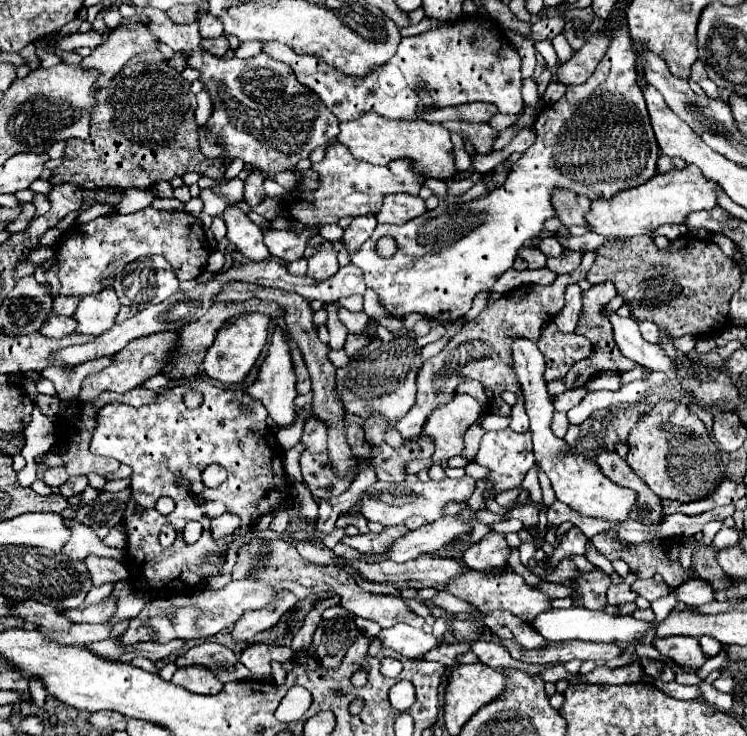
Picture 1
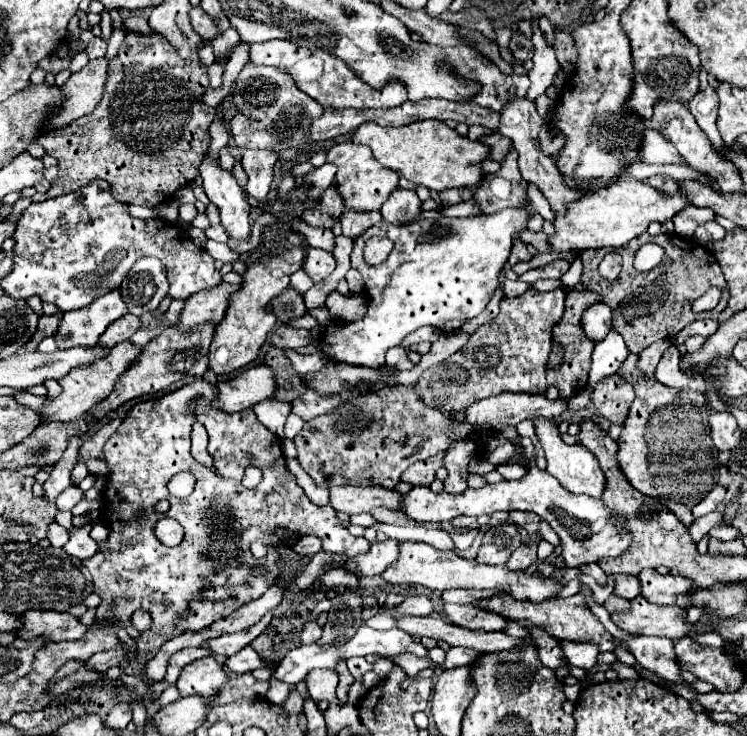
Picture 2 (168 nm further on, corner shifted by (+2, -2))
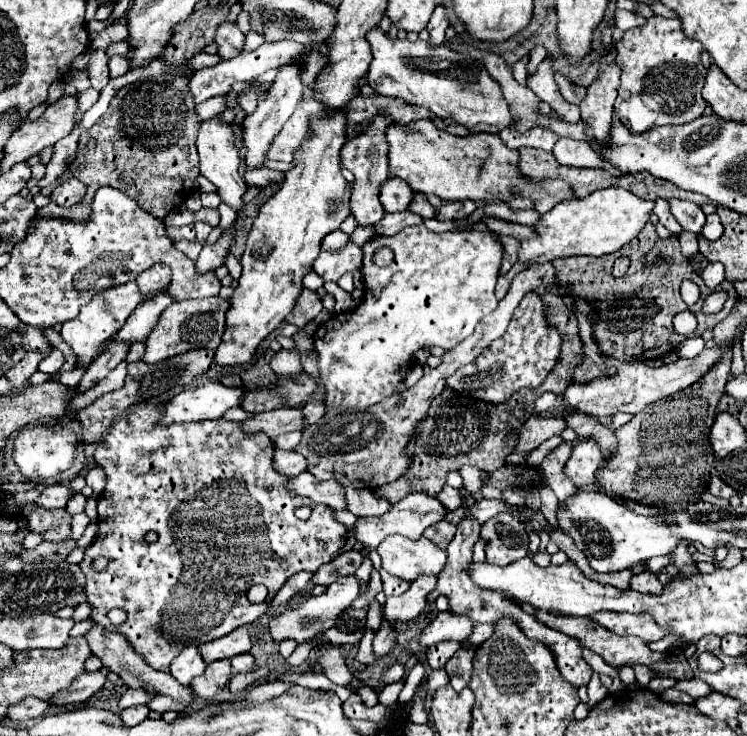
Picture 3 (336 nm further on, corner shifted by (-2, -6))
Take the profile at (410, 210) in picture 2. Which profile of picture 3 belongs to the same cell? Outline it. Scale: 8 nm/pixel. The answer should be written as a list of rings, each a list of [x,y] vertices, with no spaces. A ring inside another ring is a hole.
[[[390,177],[382,183],[380,203],[386,213],[402,213],[408,211],[410,201],[414,199],[414,191],[398,177]]]

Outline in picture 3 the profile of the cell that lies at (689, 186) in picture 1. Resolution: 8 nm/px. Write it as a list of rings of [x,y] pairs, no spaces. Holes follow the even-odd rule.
[[[620,187],[600,189],[584,199],[566,199],[542,215],[542,223],[534,227],[540,235],[540,241],[522,241],[518,257],[522,263],[550,263],[556,257],[600,257],[614,253],[628,245],[644,229],[652,209],[654,201],[640,199]]]

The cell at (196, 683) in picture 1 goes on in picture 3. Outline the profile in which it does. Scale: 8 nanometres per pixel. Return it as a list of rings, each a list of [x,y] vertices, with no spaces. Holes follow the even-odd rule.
[[[222,659],[222,661],[212,661],[208,663],[206,671],[202,673],[202,677],[196,677],[190,687],[194,689],[196,697],[202,699],[212,699],[216,693],[220,693],[228,681],[232,677],[232,669],[230,669],[230,661]]]

